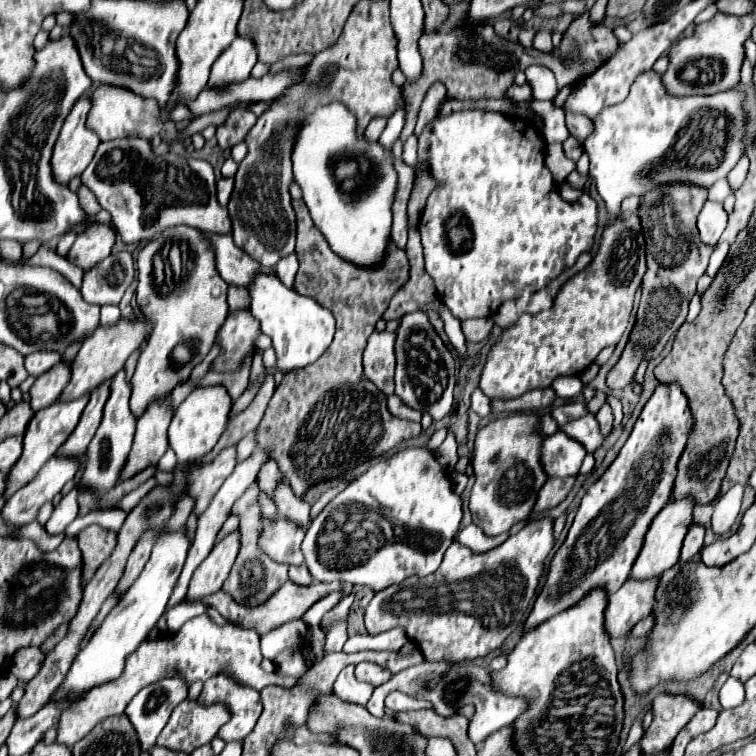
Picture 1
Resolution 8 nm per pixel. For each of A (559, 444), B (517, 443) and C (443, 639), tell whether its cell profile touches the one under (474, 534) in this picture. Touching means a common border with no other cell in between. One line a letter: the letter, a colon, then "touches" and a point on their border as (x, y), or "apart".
A: apart
B: touches (485, 533)
C: touches (478, 552)

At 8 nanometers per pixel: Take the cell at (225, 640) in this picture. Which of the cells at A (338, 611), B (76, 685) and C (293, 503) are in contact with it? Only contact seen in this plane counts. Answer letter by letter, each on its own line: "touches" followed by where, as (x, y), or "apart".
A: apart
B: touches (116, 677)
C: apart

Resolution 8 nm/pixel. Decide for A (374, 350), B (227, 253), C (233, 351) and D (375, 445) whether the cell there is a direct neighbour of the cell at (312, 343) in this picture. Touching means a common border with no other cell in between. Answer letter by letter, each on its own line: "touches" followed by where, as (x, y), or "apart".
A: apart
B: touches (258, 275)
C: touches (256, 320)
D: touches (334, 329)

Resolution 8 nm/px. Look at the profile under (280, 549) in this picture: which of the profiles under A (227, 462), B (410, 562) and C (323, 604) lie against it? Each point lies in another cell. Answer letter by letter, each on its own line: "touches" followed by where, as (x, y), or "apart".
A: apart
B: touches (301, 548)
C: apart

